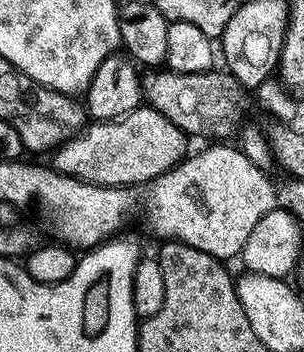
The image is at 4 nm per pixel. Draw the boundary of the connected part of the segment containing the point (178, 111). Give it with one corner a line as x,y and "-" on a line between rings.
152,70
142,80
142,96
147,107
158,110
164,115
165,121
171,127
181,128
189,137
192,136
216,136
212,138
228,138
232,131
237,131
236,123
240,120
240,100
236,97
237,85
227,71
209,70
198,74
182,74
171,70

